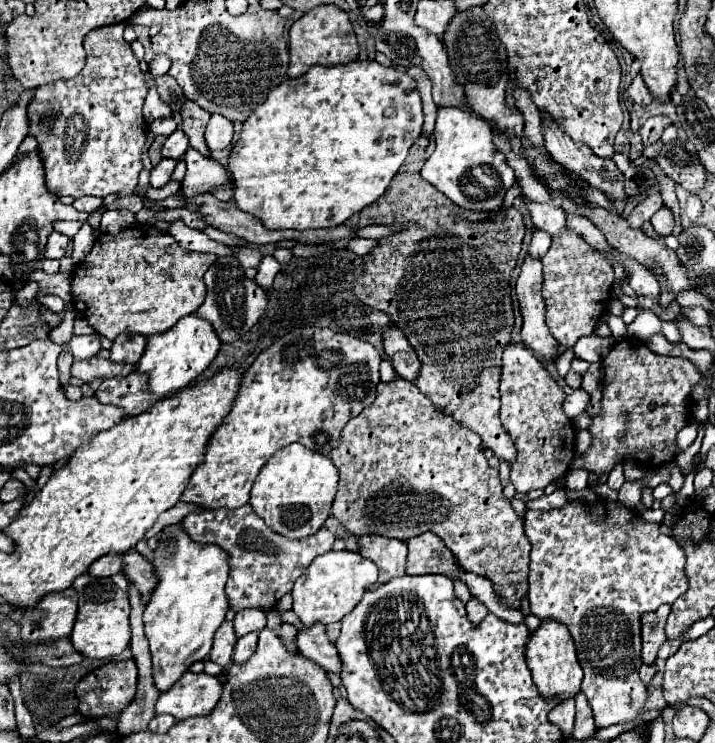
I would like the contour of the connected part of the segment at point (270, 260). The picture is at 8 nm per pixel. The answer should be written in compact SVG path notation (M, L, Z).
M263 257L257 277L255 277L257 285L263 287L265 291L273 291L273 279L275 279L277 271L279 271L279 263L275 261L275 257Z

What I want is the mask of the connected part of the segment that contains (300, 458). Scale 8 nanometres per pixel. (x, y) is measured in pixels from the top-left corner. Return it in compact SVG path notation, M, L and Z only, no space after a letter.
M291 443L279 449L269 463L261 467L253 489L251 489L251 507L255 513L279 535L289 539L301 539L317 533L325 519L331 515L331 503L337 493L339 471L325 455L319 455L299 443Z

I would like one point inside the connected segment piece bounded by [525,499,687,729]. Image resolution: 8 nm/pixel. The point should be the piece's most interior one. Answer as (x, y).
(598, 567)

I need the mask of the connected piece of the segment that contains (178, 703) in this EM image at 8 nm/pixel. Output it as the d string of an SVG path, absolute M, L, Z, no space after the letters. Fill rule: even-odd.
M207 673L183 675L175 687L163 693L155 705L157 713L171 713L175 719L209 715L221 697L221 681Z

